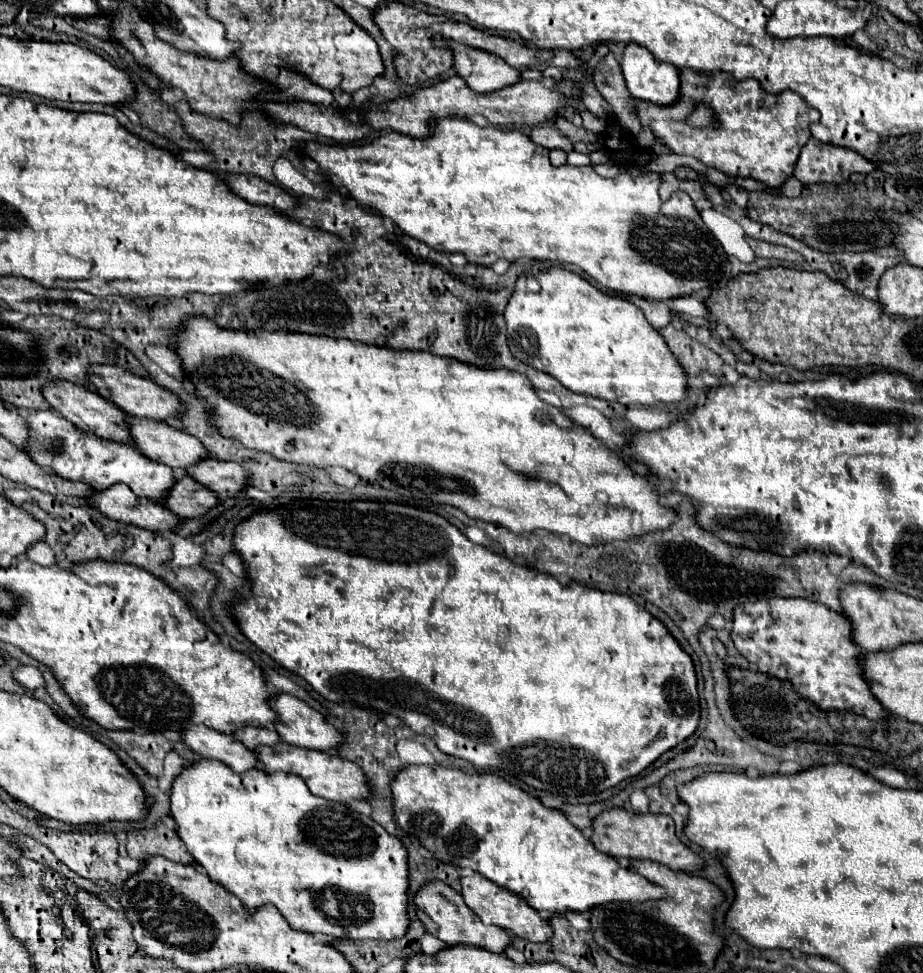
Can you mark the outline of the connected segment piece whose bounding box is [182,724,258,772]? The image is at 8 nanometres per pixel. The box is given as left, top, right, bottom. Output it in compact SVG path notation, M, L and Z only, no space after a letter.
M204 724L196 728L188 728L182 732L184 744L192 748L200 758L214 758L228 764L234 772L246 772L256 768L256 752L248 750L240 740L230 734L222 734L218 730L206 728Z

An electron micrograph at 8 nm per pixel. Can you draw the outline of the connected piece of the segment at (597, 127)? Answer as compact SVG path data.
M582 110L580 116L582 116L582 120L584 120L584 128L590 130L590 132L602 132L602 130L606 128L606 122L604 122L602 118L594 116L594 114L588 112L588 110Z

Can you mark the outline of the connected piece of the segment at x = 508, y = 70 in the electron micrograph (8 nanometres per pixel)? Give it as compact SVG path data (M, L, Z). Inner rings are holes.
M460 48L460 52L456 52L454 68L458 76L464 76L464 80L468 80L470 88L484 94L520 82L520 70L508 66L496 54L472 48Z

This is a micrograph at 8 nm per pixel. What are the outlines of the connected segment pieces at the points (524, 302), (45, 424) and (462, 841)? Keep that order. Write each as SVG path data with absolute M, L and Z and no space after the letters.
M552 266L550 270L534 274L540 284L540 292L530 292L526 288L526 276L516 282L516 290L506 308L508 324L508 344L512 354L538 370L548 372L568 390L578 394L596 396L620 404L670 404L688 398L688 376L680 366L678 358L668 348L664 336L644 318L644 312L622 296L612 296L574 272Z
M54 410L46 412L28 412L26 420L30 424L30 438L26 446L26 454L40 466L52 468L58 476L66 480L82 480L90 484L94 490L102 492L118 482L124 482L136 492L136 496L146 496L152 500L164 500L174 486L172 468L166 464L148 460L138 448L110 442L92 434L82 432L70 420L62 418Z
M440 764L406 766L394 778L392 794L396 822L408 836L420 840L420 844L434 852L438 860L480 872L502 888L520 894L540 914L554 916L564 912L588 912L608 902L636 904L666 896L666 890L658 884L652 884L642 874L622 866L610 854L596 850L560 810L542 804L536 796L516 788L496 774L468 776L462 770L444 768Z

